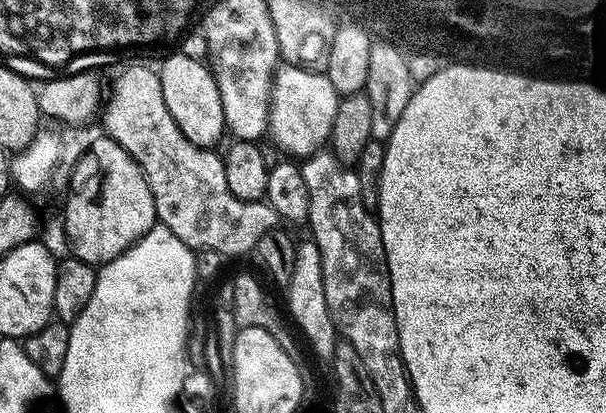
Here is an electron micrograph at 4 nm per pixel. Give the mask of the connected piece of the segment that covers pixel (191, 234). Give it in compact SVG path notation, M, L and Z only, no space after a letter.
M132 66L126 69L112 88L110 100L108 102L107 99L104 106L102 120L103 116L105 133L126 149L134 162L138 162L150 186L150 194L154 194L157 221L165 224L170 234L182 238L187 248L219 252L224 258L240 256L243 252L251 253L258 238L277 227L278 217L269 204L259 200L234 198L234 194L230 194L230 186L226 186L224 161L219 151L194 146L182 130L179 130L166 107L166 102L163 101L160 75L153 67L150 69L146 66Z

